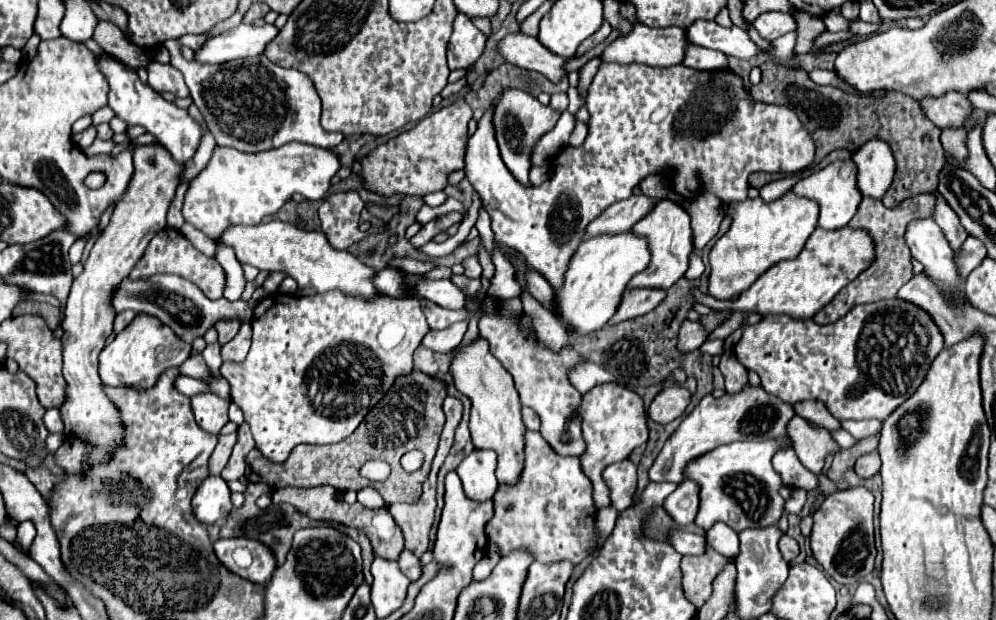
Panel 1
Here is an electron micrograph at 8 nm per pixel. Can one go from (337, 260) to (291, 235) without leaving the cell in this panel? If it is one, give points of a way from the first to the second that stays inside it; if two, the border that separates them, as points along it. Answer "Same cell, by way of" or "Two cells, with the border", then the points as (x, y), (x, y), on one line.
Same cell, by way of (335, 268), (294, 261), (279, 239)

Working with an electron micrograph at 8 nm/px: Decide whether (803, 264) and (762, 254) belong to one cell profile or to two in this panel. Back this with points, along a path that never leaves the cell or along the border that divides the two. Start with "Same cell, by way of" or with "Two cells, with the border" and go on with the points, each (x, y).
Two cells, with the border (746, 290), (771, 266), (776, 265), (780, 261), (792, 260), (798, 257), (808, 237), (817, 227)

